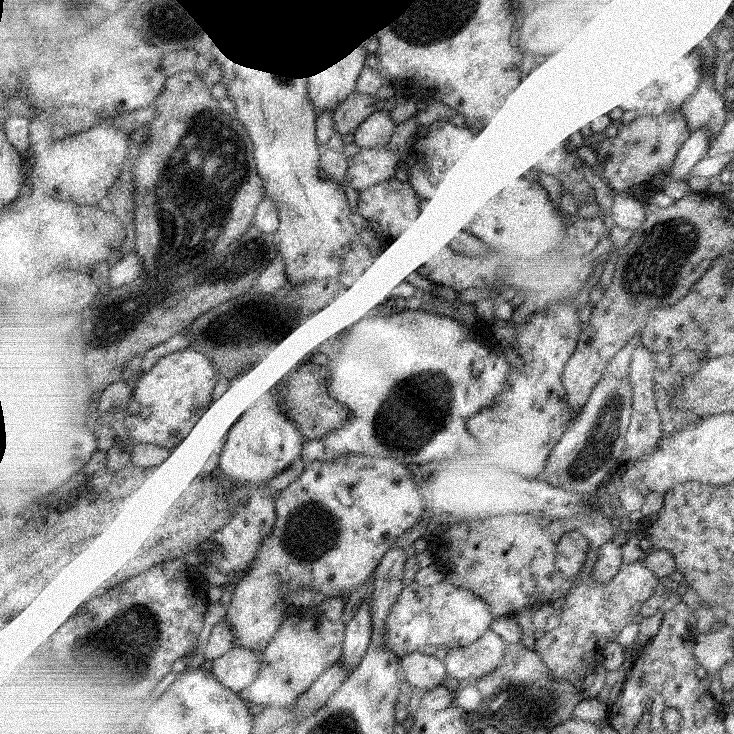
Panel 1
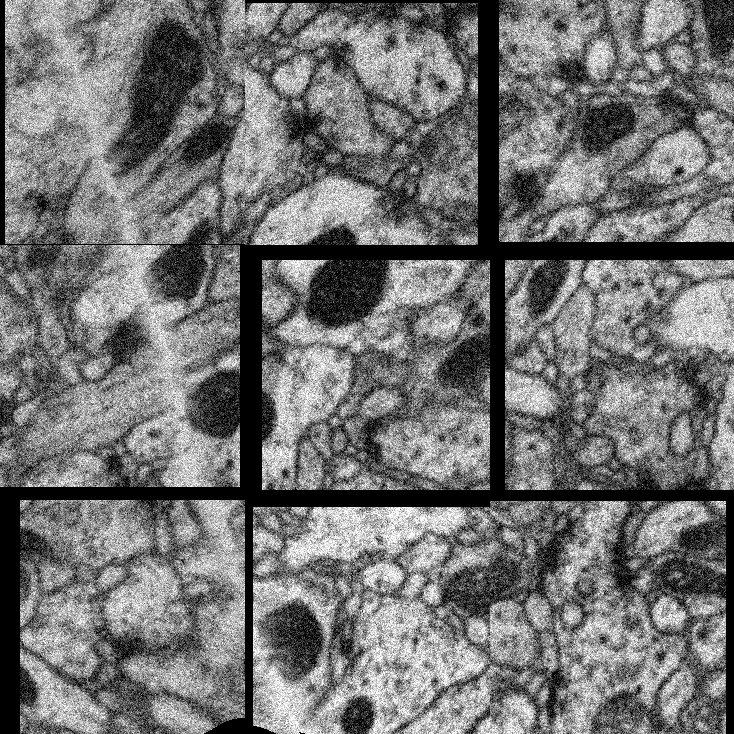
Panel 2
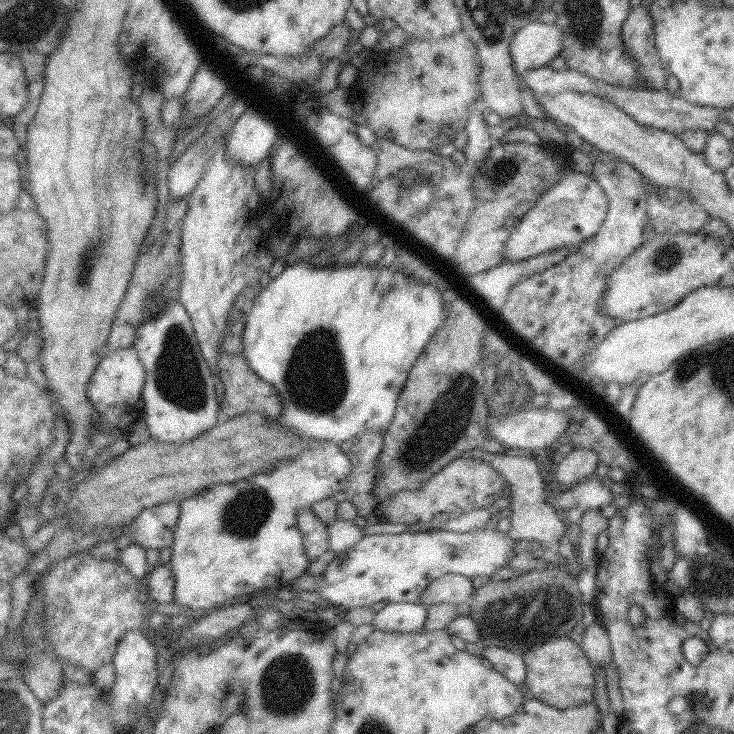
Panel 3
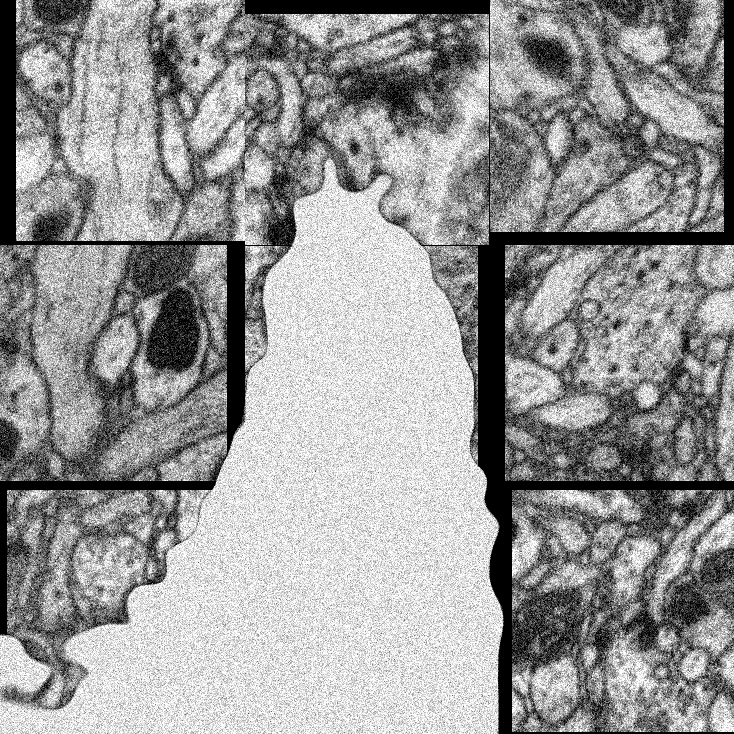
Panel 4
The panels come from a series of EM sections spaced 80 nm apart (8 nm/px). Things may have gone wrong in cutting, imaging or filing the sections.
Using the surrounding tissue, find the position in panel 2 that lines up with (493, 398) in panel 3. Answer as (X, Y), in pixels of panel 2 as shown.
(516, 357)

